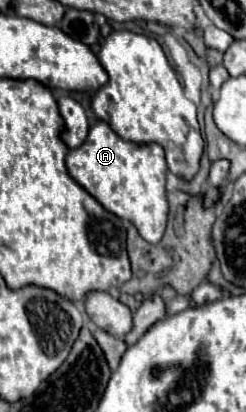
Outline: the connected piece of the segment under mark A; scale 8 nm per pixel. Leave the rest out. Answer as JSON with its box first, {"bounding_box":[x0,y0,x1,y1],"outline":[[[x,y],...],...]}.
{"bounding_box":[67,120,167,244],"outline":[[[103,120],[89,130],[85,144],[67,154],[69,176],[81,184],[105,210],[135,224],[139,234],[155,244],[161,240],[167,224],[167,196],[165,196],[165,152],[159,144],[135,144],[117,136]]]}

